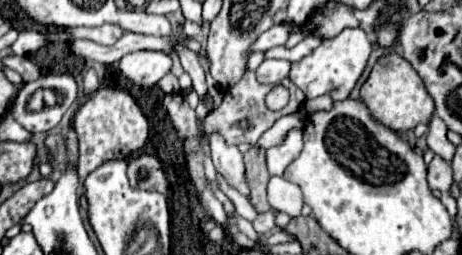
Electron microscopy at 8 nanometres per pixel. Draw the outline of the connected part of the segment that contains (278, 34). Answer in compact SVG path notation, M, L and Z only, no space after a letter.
M277 24L277 26L269 28L267 32L263 32L263 34L257 38L257 42L253 44L251 52L257 52L257 50L265 52L265 50L269 50L269 48L283 46L283 44L287 42L287 38L289 38L289 32L291 32L291 28L289 28L287 24Z

